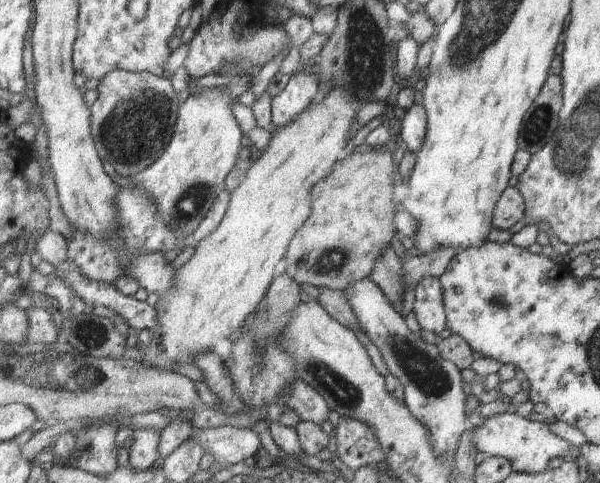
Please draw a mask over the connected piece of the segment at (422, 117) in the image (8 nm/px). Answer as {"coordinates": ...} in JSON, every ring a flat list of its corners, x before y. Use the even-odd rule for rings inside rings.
{"coordinates":[[424,104,414,105,402,119,401,137,403,145,417,155,424,146,428,132,428,115]]}

